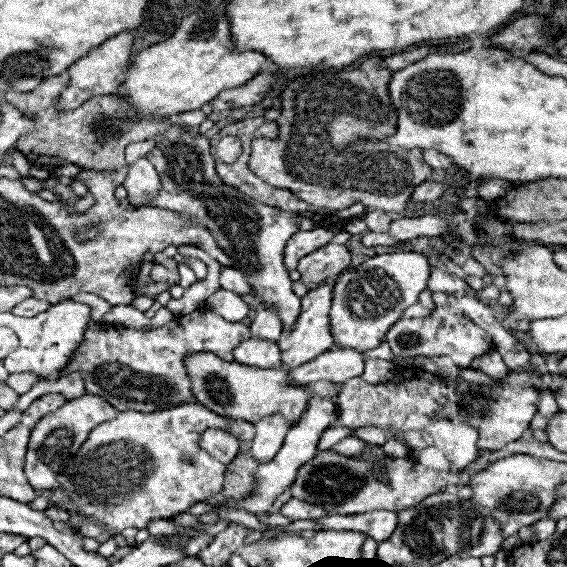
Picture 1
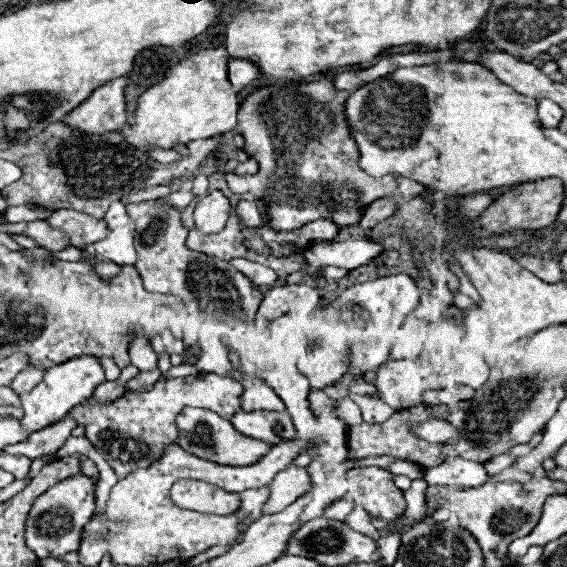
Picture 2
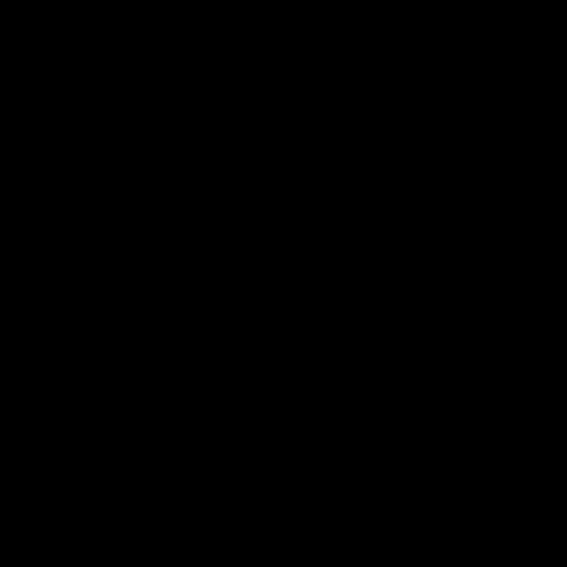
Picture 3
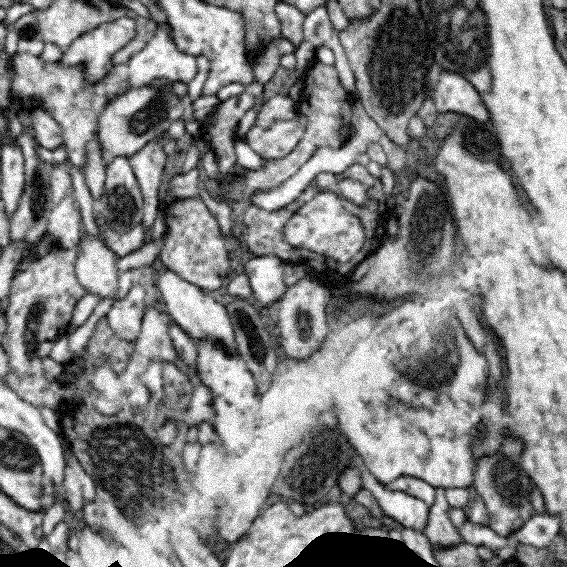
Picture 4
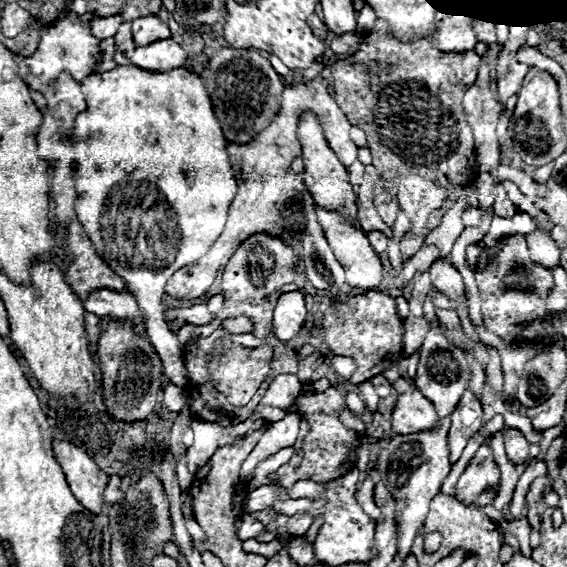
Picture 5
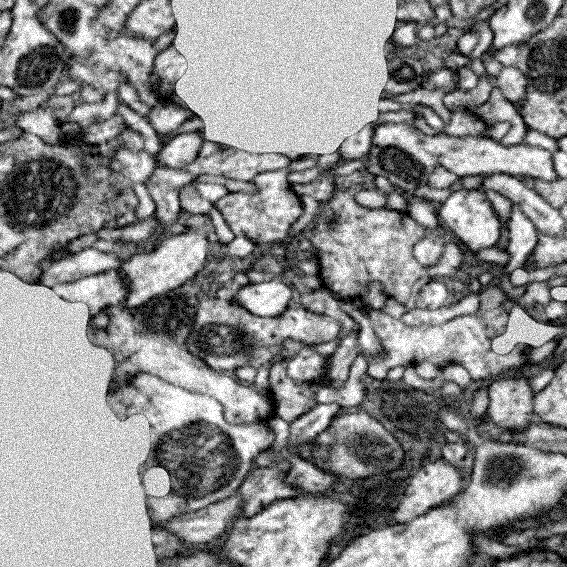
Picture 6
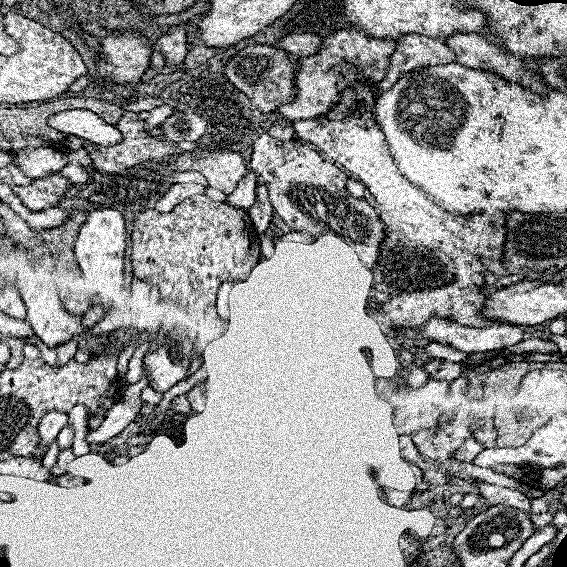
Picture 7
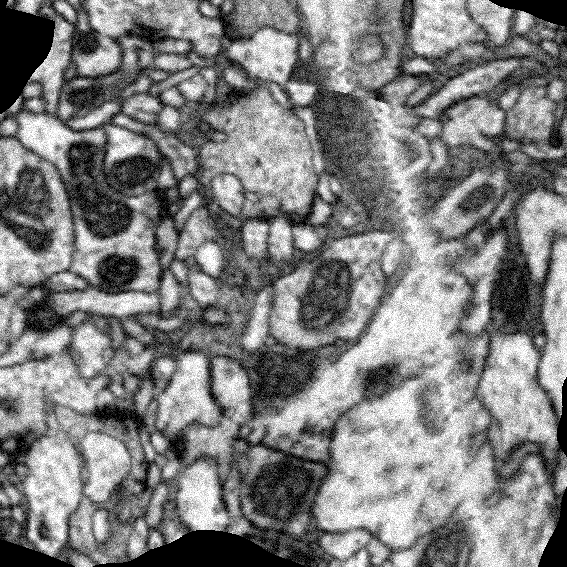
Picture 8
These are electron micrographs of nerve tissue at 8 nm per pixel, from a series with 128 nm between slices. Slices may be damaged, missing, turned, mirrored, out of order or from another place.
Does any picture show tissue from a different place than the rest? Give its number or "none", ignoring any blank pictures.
none

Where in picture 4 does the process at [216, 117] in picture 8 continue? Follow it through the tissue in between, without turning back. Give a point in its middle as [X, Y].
[221, 131]

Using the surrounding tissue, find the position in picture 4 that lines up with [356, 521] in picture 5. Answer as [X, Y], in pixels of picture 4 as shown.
[206, 52]

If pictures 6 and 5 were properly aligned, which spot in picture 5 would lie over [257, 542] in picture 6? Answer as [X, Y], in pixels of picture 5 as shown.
[37, 274]

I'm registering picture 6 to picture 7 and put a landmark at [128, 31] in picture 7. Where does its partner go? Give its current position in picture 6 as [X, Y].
[504, 466]

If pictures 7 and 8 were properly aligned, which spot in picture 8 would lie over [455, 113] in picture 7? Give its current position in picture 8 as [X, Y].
[423, 423]

